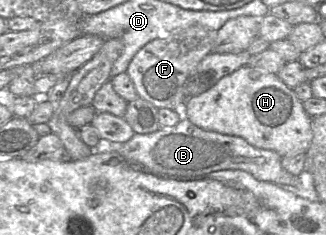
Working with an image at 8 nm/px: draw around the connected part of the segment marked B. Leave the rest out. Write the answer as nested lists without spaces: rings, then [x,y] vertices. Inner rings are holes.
[[[181,114],[181,120],[175,126],[163,127],[149,134],[135,133],[129,141],[123,143],[120,154],[132,162],[143,165],[153,173],[168,177],[197,177],[221,170],[242,170],[259,181],[270,182],[280,187],[298,185],[298,176],[290,174],[282,167],[282,157],[277,152],[255,147],[242,137],[204,130],[192,124],[185,114]]]

